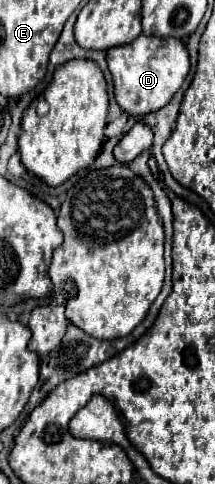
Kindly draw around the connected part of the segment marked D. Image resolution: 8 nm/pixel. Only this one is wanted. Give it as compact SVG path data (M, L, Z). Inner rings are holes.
M140 35L132 43L112 47L106 53L108 53L106 55L108 69L114 79L116 101L122 107L122 111L134 117L144 117L148 113L162 109L172 99L172 95L180 89L180 85L184 83L190 71L186 45L176 37Z

